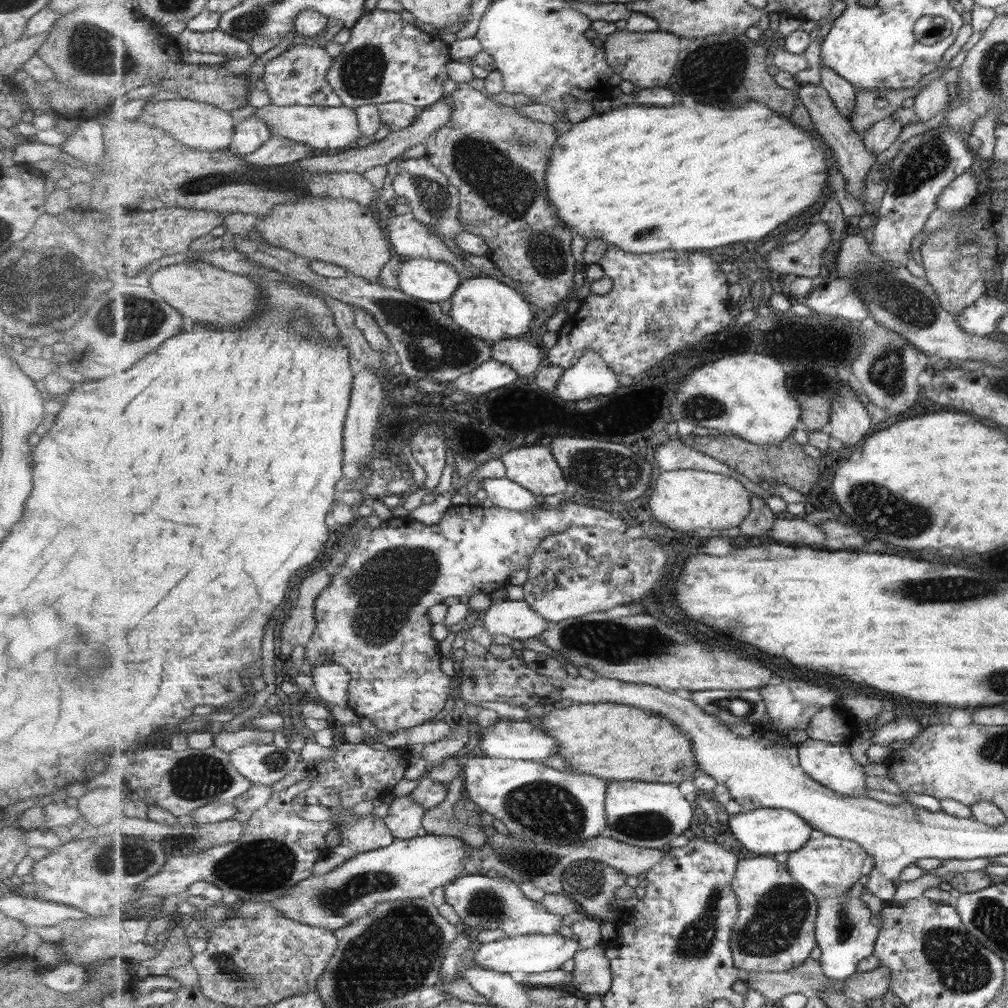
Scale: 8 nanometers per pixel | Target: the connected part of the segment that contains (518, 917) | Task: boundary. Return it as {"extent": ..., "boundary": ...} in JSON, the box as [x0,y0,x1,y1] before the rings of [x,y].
{"extent":[444,874,563,937],"boundary":[[[495,874],[462,876],[446,886],[444,897],[460,917],[461,926],[469,935],[488,929],[501,929],[507,937],[551,935],[560,930],[563,922],[561,915],[553,914],[540,902],[527,898],[517,882]]]}

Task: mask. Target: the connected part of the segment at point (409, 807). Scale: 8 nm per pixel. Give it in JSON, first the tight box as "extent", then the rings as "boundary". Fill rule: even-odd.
{"extent":[384,795,428,840],"boundary":[[[410,795],[395,798],[384,818],[386,825],[397,839],[409,840],[416,836],[425,836],[428,832],[421,826],[426,807],[419,804]]]}

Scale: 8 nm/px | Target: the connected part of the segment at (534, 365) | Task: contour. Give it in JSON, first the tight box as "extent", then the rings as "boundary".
{"extent":[491,335,543,376],"boundary":[[[527,335],[509,338],[491,346],[492,358],[515,369],[520,376],[535,374],[543,362],[541,348],[527,342]]]}

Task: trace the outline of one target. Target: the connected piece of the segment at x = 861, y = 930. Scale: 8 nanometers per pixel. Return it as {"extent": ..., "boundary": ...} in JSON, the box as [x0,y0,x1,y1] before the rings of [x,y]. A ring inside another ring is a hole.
{"extent":[816,894,880,987],"boundary":[[[841,894],[837,898],[819,900],[816,939],[821,950],[820,965],[836,987],[843,986],[847,979],[859,972],[859,964],[874,954],[880,929],[871,922],[871,918],[873,912],[861,898]]]}

